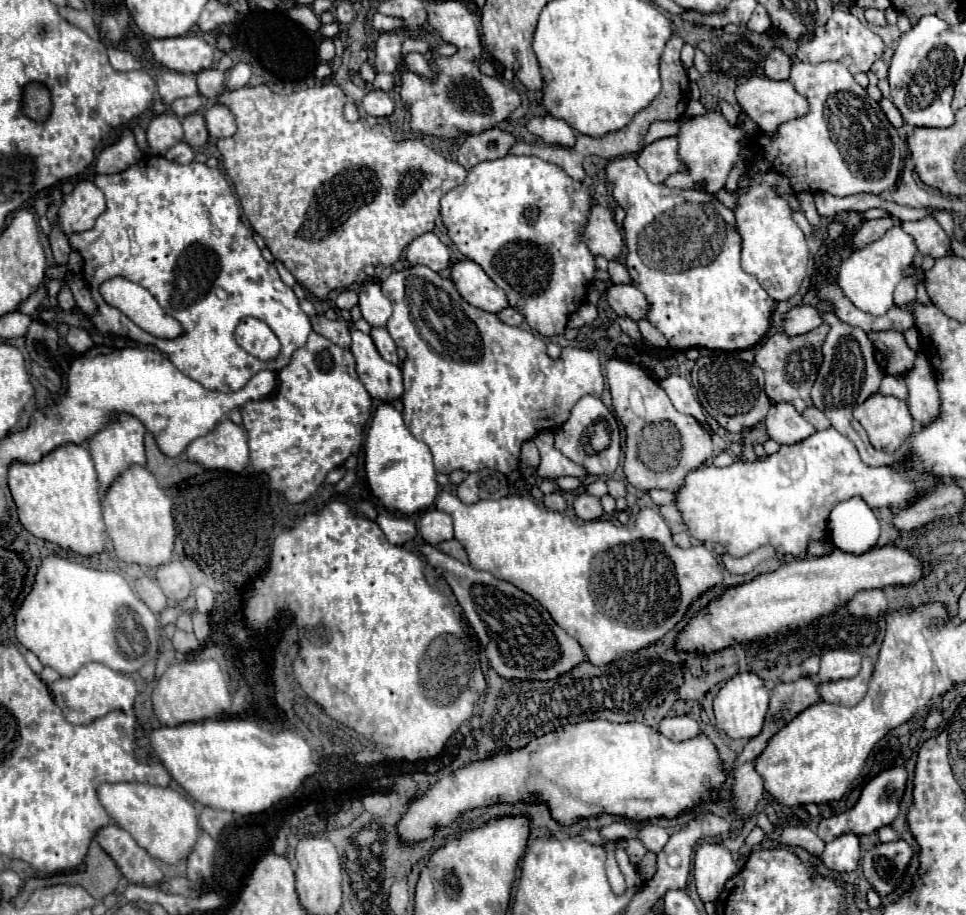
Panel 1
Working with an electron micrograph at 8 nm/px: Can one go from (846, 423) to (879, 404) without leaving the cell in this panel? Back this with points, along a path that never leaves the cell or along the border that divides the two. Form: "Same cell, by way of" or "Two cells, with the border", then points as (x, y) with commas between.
Two cells, with the border (879, 392), (873, 393), (864, 403), (857, 405), (853, 411), (853, 417), (865, 428), (871, 445), (875, 449), (893, 454), (902, 446), (905, 446)

